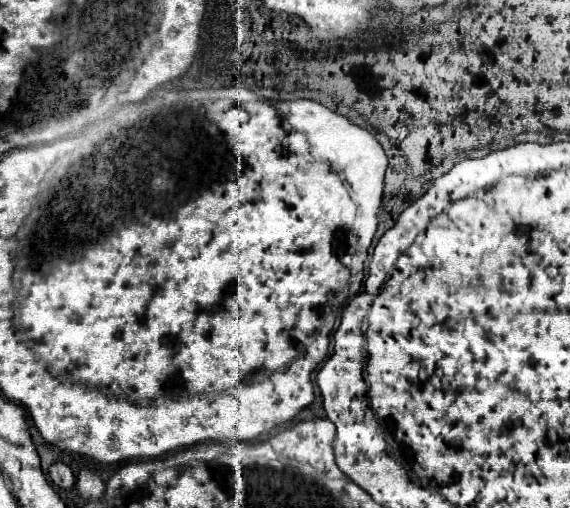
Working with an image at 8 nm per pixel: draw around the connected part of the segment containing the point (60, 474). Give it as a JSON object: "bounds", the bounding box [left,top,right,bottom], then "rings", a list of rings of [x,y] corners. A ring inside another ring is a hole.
{"bounds":[48,462,74,488],"rings":[[[54,462],[48,470],[50,474],[50,480],[54,482],[54,486],[58,488],[72,488],[74,486],[74,474],[70,470],[70,466],[66,462]]]}

